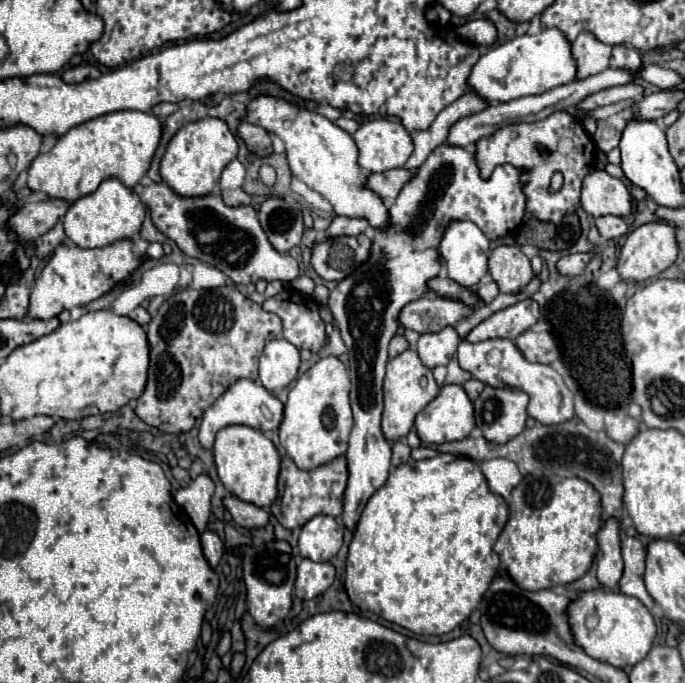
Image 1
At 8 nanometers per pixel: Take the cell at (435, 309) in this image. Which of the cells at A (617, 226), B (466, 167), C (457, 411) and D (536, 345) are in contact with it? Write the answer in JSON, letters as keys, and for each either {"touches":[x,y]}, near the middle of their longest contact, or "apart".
{"A":"apart","B":{"touches":[404,305]},"C":"apart","D":"apart"}

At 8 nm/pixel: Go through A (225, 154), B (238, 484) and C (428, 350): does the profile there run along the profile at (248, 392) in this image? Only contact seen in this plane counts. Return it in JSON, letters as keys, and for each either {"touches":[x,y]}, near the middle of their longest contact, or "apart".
{"A":"apart","B":{"touches":[238,424]},"C":"apart"}

